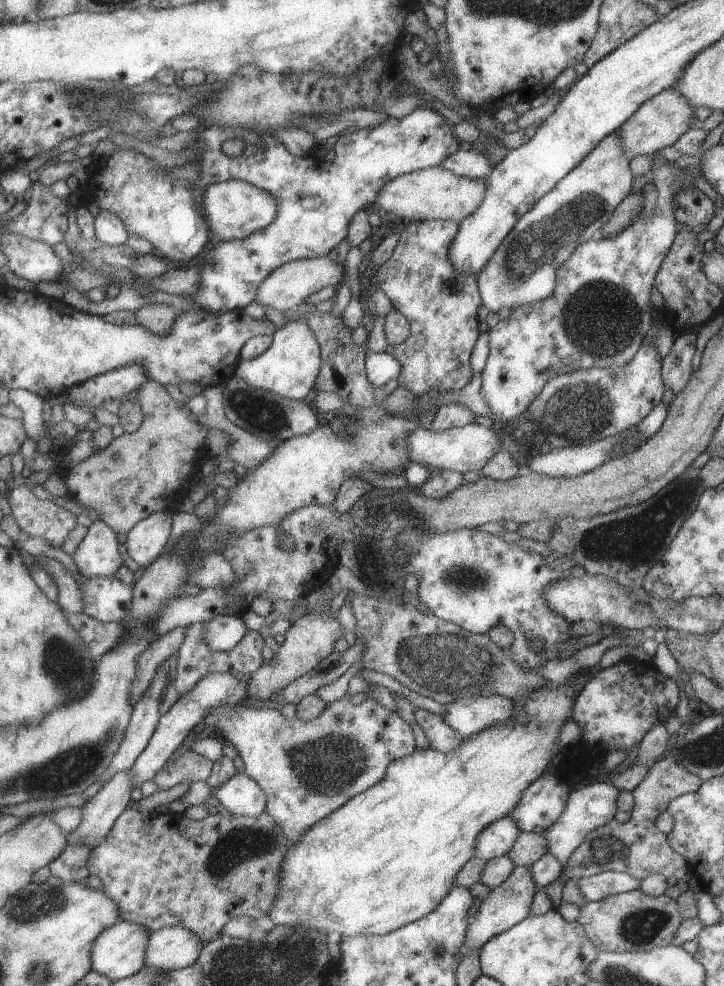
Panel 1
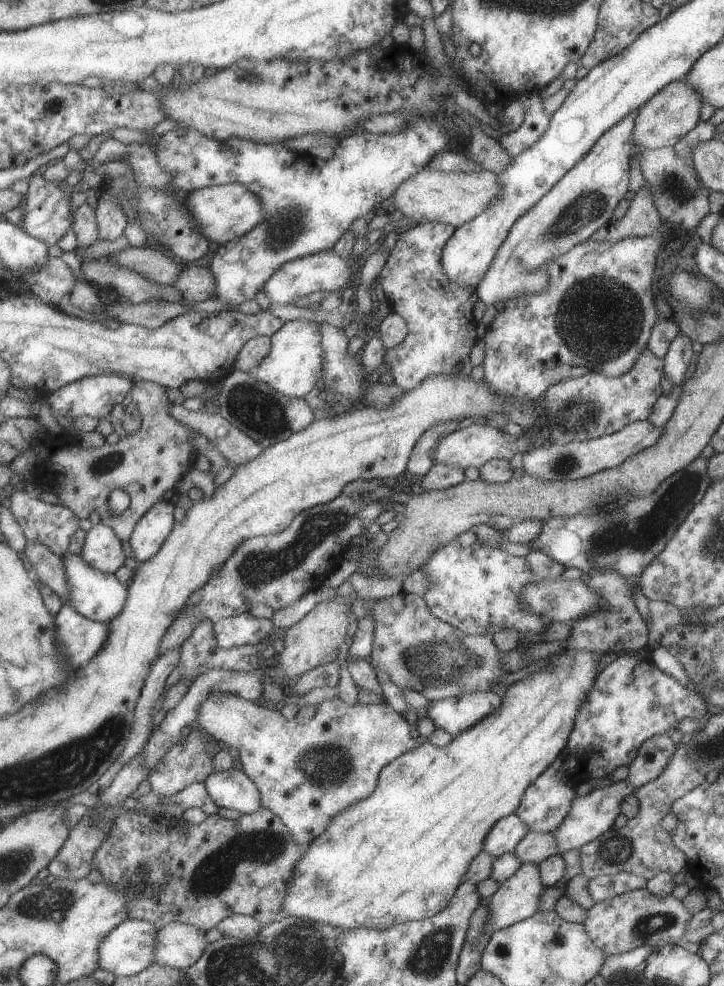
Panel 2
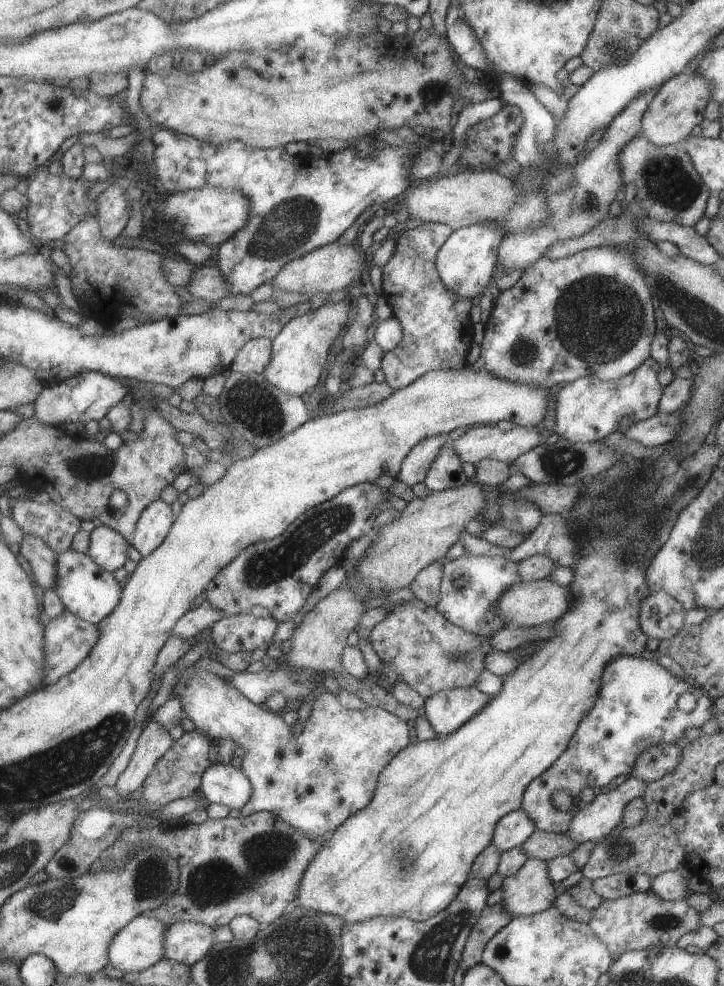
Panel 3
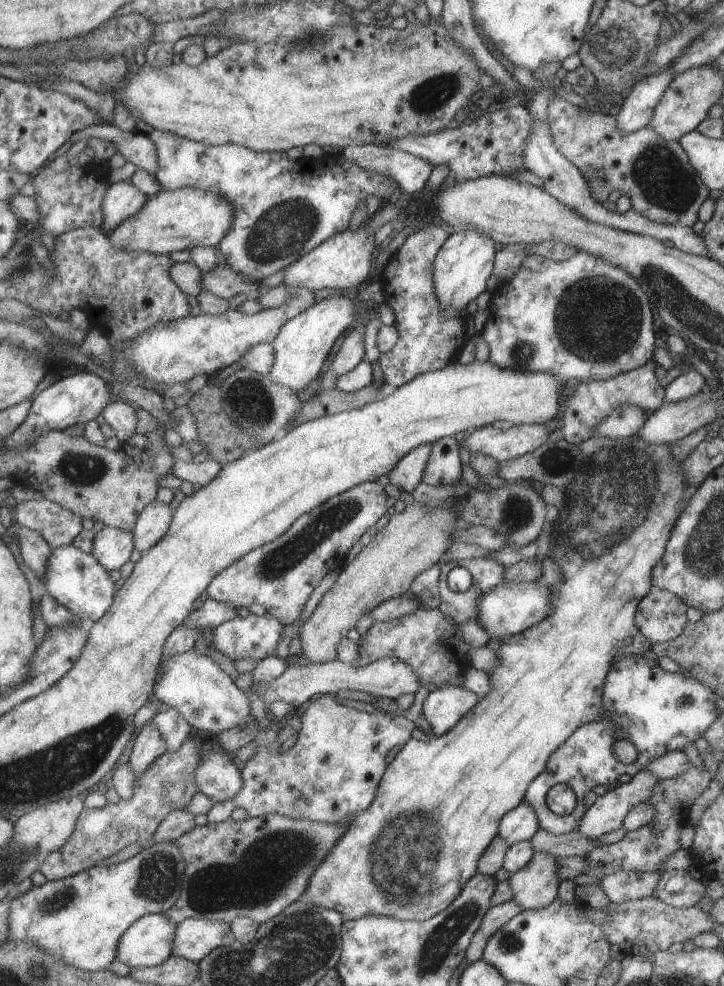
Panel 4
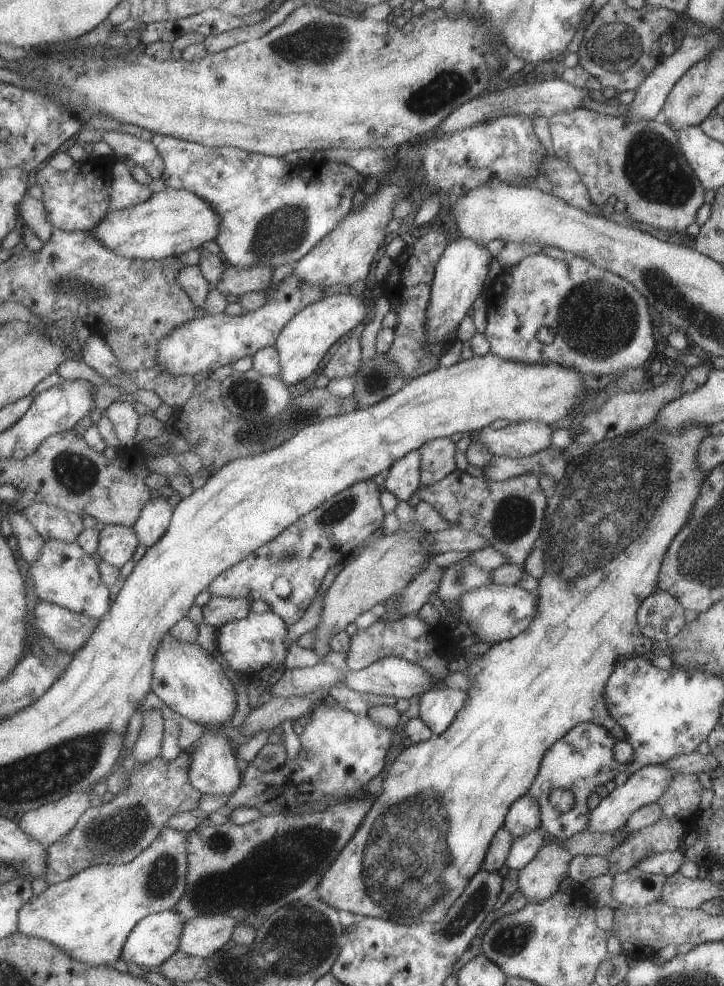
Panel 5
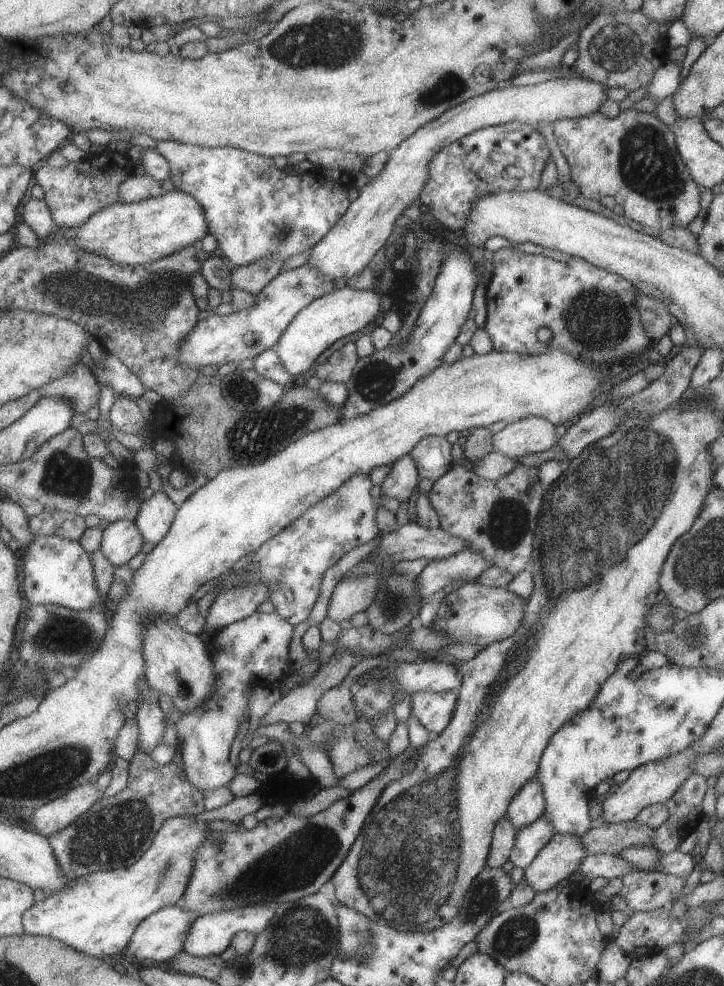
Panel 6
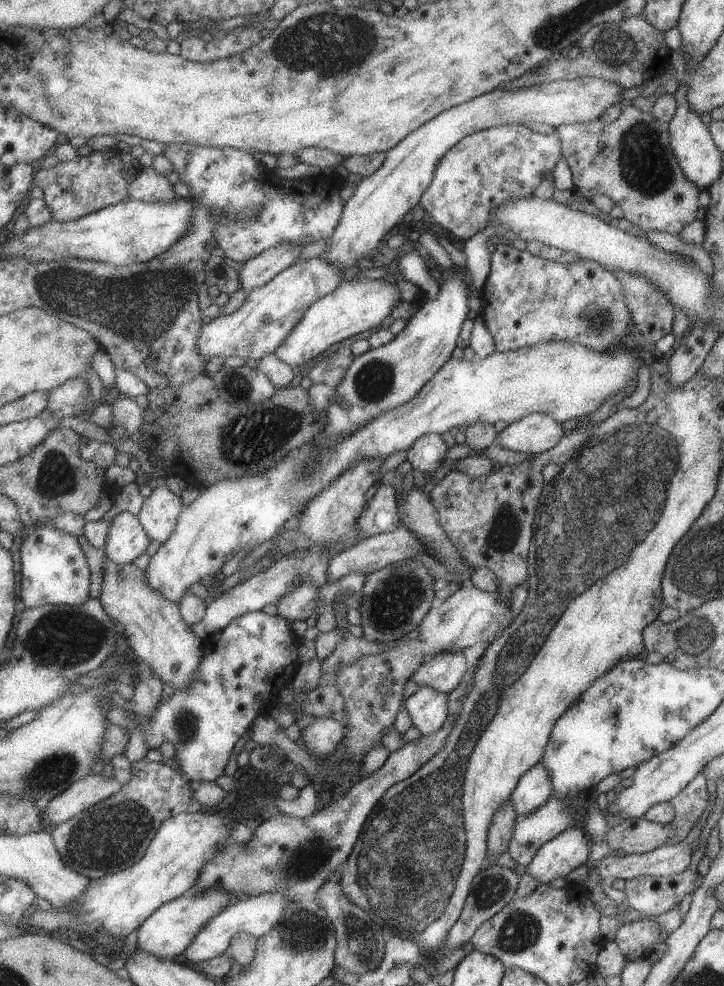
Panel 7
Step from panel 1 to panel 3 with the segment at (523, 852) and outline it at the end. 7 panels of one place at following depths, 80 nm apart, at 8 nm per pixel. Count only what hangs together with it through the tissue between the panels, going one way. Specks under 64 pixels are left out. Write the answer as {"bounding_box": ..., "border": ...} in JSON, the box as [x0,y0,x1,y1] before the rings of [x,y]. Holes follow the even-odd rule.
{"bounding_box":[520,829,577,861],"border":[[[535,829],[520,845],[528,858],[548,861],[555,857],[569,855],[577,843],[566,834],[550,833]]]}

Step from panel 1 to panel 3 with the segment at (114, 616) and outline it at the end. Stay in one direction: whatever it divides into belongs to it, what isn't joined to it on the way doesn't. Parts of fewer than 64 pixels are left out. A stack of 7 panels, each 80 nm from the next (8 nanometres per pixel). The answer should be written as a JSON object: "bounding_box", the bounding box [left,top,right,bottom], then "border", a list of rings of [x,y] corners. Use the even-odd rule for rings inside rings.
{"bounding_box":[51,548,122,625],"border":[[[69,548],[56,555],[54,569],[54,585],[51,590],[59,597],[65,610],[77,618],[96,625],[115,608],[122,584],[115,580],[111,572],[99,568],[89,555]]]}

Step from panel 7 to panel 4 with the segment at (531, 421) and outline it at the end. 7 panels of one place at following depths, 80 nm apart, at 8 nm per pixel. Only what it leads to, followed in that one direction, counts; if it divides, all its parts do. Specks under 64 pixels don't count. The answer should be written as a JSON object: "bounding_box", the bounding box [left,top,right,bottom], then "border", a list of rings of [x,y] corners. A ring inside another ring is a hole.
{"bounding_box":[465,424,548,463],"border":[[[543,424],[512,425],[507,429],[494,429],[489,425],[468,432],[465,445],[470,454],[486,454],[498,463],[530,454],[548,435]]]}

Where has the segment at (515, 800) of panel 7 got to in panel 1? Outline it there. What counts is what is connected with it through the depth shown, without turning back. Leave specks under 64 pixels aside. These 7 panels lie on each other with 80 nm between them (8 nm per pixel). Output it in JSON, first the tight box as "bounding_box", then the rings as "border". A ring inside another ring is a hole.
{"bounding_box":[474,817,521,860],"border":[[[503,817],[492,822],[477,835],[474,856],[481,860],[506,855],[521,832],[511,817]]]}

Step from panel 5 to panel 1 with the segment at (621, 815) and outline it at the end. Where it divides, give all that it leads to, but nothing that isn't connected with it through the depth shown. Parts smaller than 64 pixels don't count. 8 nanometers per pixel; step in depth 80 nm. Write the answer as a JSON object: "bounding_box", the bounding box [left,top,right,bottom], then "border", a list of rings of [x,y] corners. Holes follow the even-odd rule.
{"bounding_box":[543,783,621,866],"border":[[[593,783],[577,791],[571,791],[565,801],[565,808],[543,836],[547,841],[547,850],[562,866],[568,862],[570,854],[583,839],[596,828],[607,824],[616,812],[616,798],[621,791],[613,783]]]}

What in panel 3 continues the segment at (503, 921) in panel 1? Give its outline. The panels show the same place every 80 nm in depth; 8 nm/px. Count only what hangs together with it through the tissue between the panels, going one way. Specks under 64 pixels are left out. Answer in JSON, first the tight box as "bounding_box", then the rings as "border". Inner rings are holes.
{"bounding_box":[499,858,556,918],"border":[[[528,858],[517,872],[503,879],[501,888],[502,900],[499,904],[510,912],[512,918],[541,912],[553,905],[556,899],[556,885],[549,878],[547,863],[539,859]]]}

